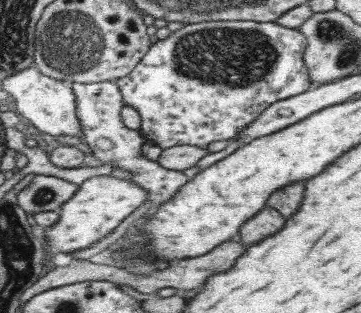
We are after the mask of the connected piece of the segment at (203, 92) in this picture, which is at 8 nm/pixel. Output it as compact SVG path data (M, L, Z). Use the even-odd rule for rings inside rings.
M200 21L172 31L167 38L152 44L132 72L116 81L125 104L140 113L139 131L148 142L162 149L180 145L206 149L217 140L230 142L270 104L313 87L303 61L307 44L299 29L286 28L275 22Z

